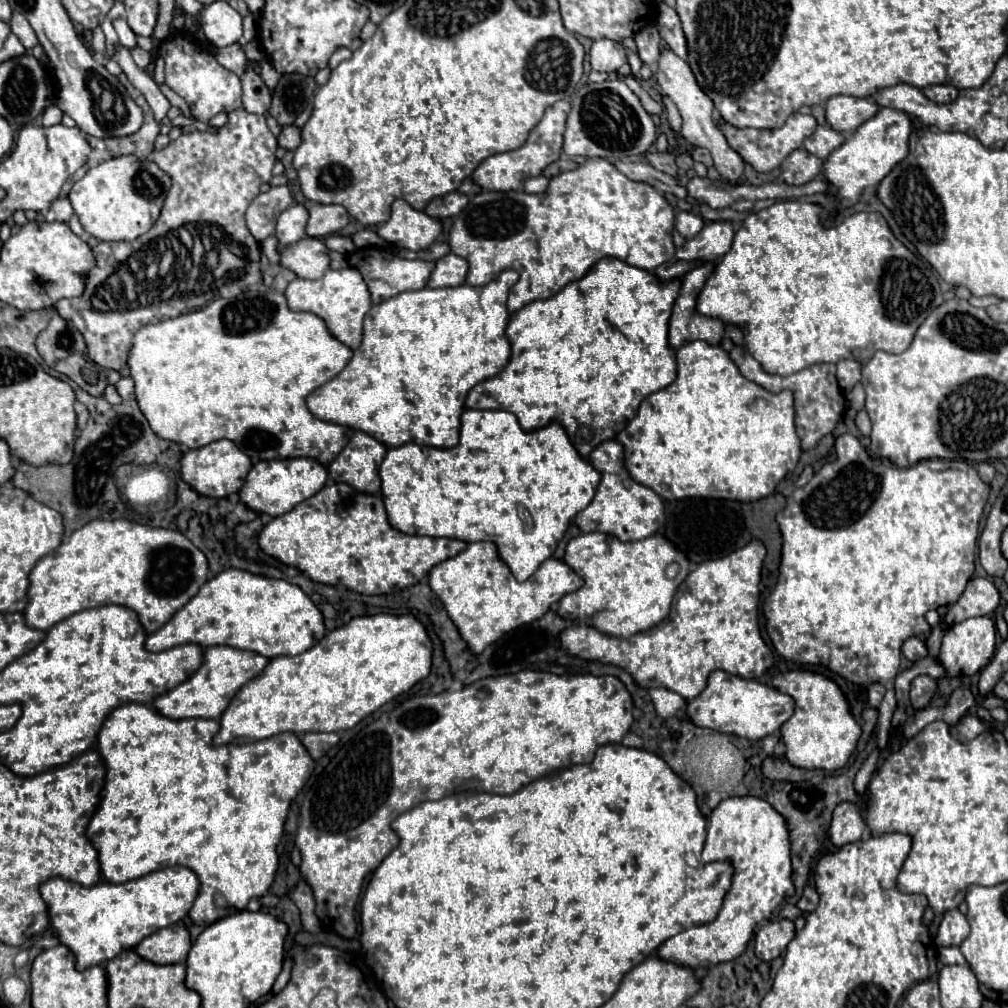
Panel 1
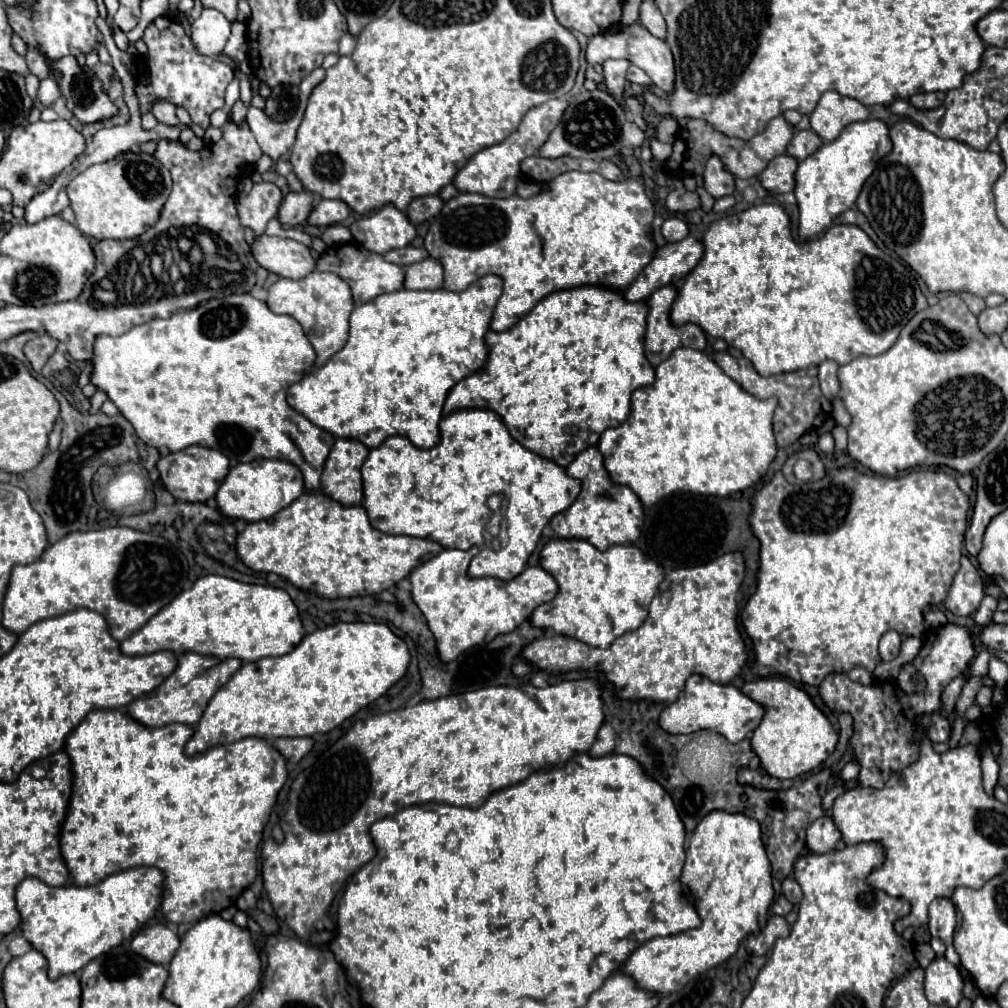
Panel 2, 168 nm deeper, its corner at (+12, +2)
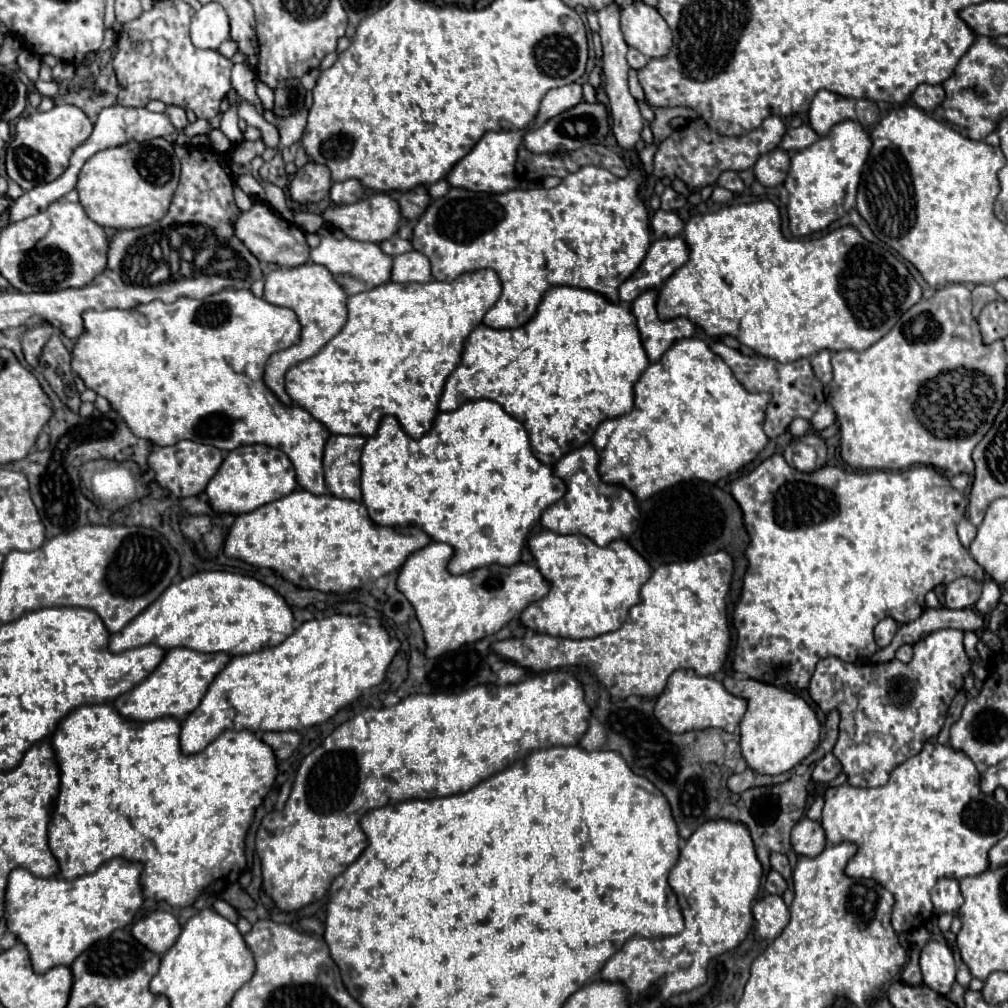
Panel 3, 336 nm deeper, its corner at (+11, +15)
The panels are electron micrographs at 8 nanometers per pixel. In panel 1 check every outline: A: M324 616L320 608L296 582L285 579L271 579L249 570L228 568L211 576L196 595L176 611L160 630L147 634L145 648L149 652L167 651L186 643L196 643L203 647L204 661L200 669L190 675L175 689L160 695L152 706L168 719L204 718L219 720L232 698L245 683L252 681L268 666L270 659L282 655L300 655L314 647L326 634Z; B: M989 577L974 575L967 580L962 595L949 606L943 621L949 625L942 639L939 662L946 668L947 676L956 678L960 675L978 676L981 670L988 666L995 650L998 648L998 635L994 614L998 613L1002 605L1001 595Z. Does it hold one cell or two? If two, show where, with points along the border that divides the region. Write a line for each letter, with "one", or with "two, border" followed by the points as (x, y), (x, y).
A: two, border (203, 648), (213, 644), (228, 644), (236, 648), (254, 650), (269, 659)
B: two, border (993, 616), (971, 616), (949, 626)

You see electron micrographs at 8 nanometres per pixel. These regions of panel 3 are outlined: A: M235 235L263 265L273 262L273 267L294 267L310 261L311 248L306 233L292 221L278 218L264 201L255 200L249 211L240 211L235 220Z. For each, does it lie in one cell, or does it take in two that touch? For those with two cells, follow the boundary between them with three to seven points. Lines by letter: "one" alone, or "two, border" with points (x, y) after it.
A: one

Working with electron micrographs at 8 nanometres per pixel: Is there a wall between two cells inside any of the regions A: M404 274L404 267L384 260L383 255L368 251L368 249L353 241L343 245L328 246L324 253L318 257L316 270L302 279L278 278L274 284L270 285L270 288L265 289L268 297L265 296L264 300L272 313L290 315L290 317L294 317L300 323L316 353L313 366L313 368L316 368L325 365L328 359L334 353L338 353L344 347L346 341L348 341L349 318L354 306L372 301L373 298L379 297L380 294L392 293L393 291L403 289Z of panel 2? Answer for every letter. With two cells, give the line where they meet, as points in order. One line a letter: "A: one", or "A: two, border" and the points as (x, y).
A: two, border (316, 270), (334, 272), (339, 276), (347, 284), (355, 305)

